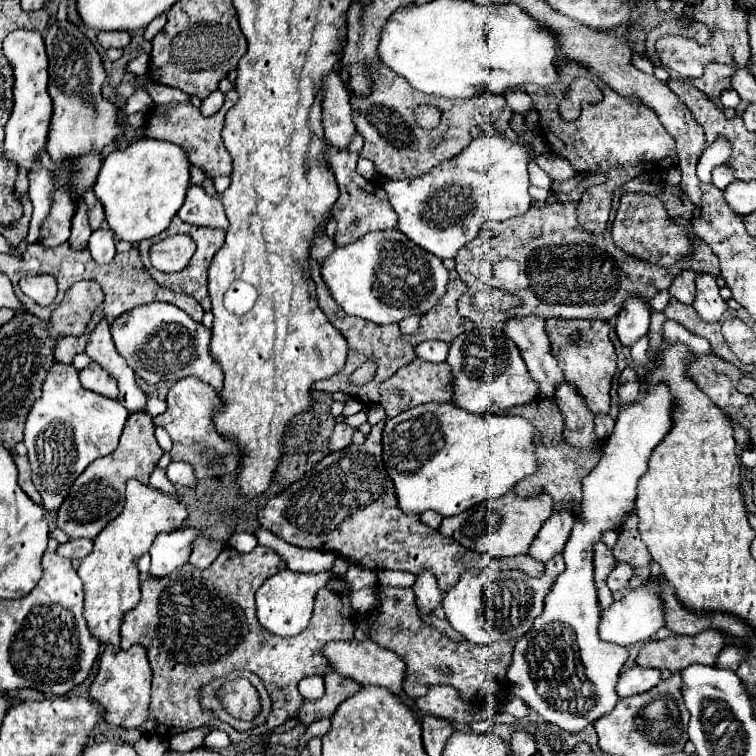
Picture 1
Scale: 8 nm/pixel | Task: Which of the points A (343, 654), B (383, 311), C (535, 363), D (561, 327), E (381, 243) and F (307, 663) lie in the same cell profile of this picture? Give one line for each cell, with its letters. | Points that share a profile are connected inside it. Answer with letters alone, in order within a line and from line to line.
A
B E
C
D
F

